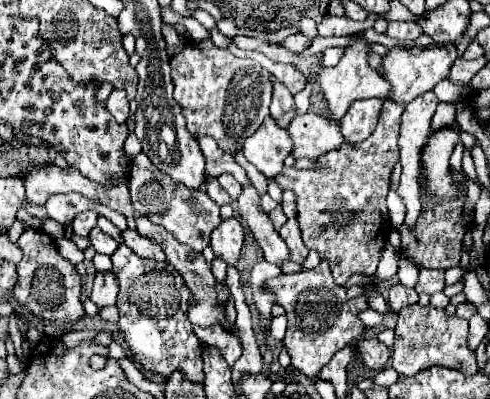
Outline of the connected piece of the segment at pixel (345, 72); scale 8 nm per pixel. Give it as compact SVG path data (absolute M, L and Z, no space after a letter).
M355 38L345 48L345 54L339 60L337 66L321 70L321 74L319 74L319 86L321 86L323 94L327 96L327 100L329 100L329 110L333 114L331 122L343 118L345 112L347 112L347 108L355 100L359 100L359 98L383 98L385 100L391 94L391 84L383 76L379 76L379 72L375 68L371 68L371 64L369 64L369 52L371 52L369 44L365 40Z

